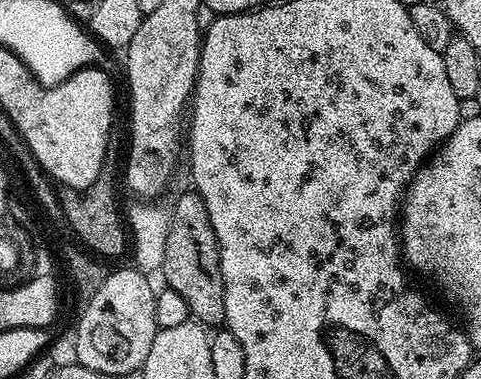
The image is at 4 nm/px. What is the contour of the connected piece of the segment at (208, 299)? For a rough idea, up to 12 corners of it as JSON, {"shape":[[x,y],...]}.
{"shape":[[172,204],[160,277],[206,327],[225,322],[226,281],[208,207]]}

